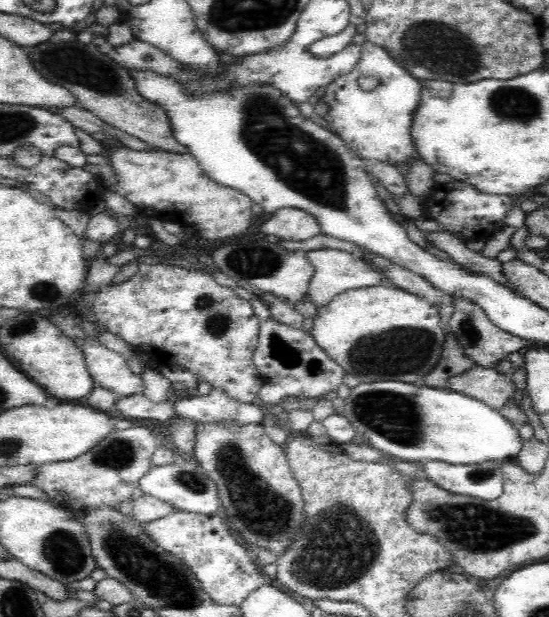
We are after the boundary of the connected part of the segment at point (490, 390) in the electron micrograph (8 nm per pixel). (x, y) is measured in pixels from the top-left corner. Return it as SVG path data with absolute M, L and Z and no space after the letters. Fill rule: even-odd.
M474 366L467 373L451 379L453 392L470 396L487 406L499 410L505 400L518 398L519 393L510 373L501 374L491 367Z

